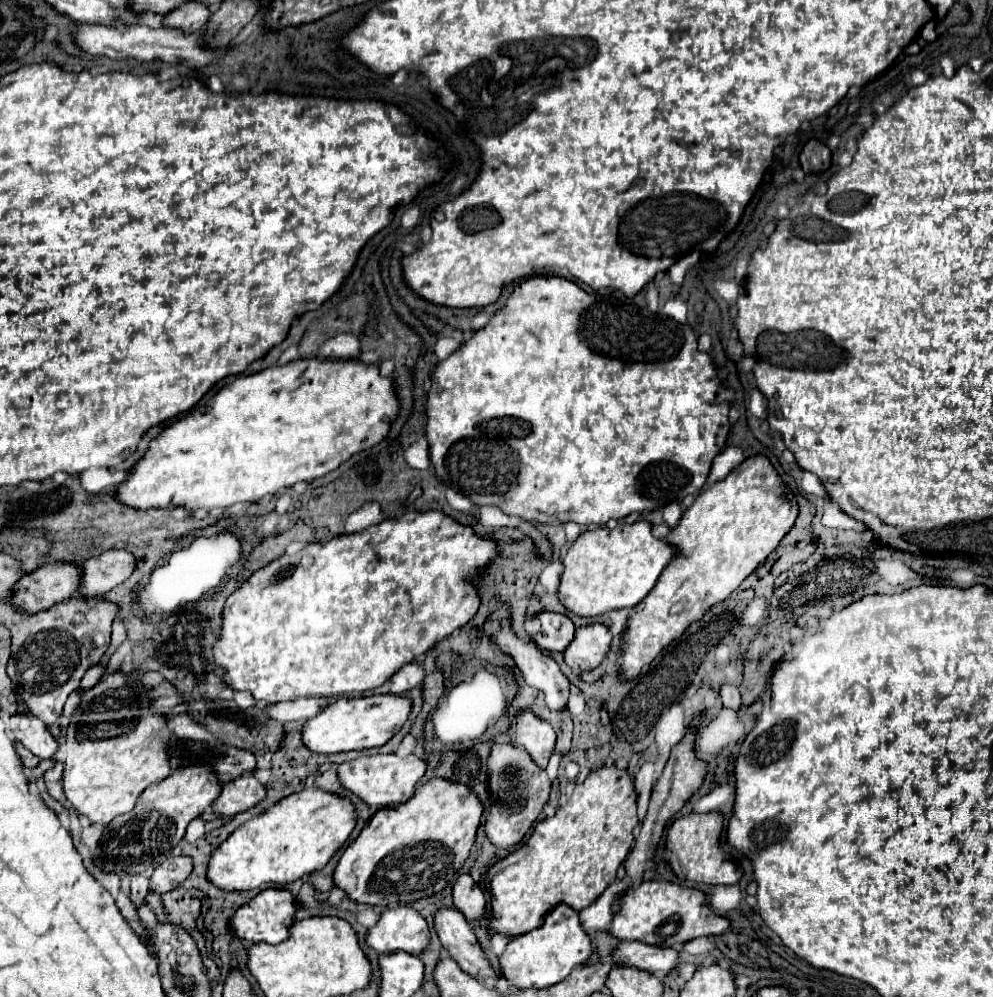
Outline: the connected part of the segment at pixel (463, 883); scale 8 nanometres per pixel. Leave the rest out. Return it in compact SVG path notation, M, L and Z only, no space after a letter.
M460 875L454 883L454 907L468 919L480 919L486 915L486 901L480 887L472 881L470 875Z

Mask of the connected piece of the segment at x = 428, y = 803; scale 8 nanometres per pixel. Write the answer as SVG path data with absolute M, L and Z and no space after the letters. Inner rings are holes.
M430 779L424 785L418 785L414 797L406 803L376 811L358 839L342 853L334 871L334 885L344 889L348 897L358 903L382 907L390 903L414 903L422 897L440 893L464 867L470 849L476 843L476 831L480 827L482 813L484 805L468 785L448 779Z

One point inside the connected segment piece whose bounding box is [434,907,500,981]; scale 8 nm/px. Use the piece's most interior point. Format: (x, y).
(454, 932)

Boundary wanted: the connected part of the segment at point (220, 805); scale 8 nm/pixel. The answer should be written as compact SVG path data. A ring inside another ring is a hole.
M244 775L222 787L222 793L214 801L212 809L222 817L232 817L240 811L258 805L264 797L266 797L266 785L260 783L254 775Z

